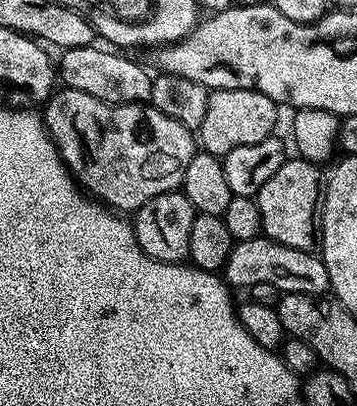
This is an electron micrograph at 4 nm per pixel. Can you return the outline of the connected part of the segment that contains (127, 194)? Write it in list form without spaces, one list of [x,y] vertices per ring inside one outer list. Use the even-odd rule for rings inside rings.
[[[61,88],[54,93],[48,102],[44,103],[43,117],[45,120],[45,131],[48,132],[49,138],[53,141],[53,146],[59,152],[59,156],[65,161],[65,165],[68,166],[70,174],[77,179],[78,183],[80,183],[94,199],[100,200],[114,212],[126,212],[125,210],[136,212],[140,206],[147,204],[147,200],[151,200],[155,196],[159,196],[168,190],[178,189],[183,180],[183,176],[187,172],[187,164],[191,164],[195,153],[194,131],[188,130],[183,124],[179,124],[179,120],[171,120],[171,116],[163,116],[163,112],[159,112],[152,104],[138,104],[136,102],[114,104],[99,100],[95,96],[87,96],[87,92]]]

